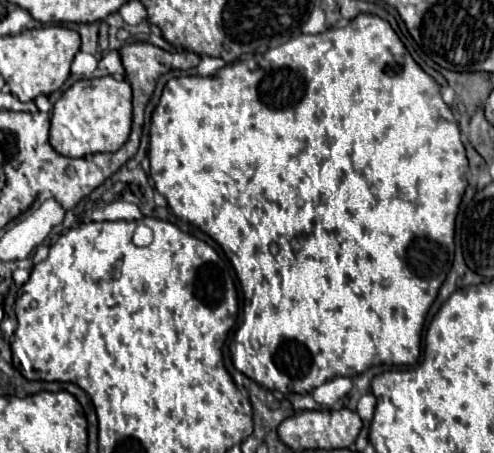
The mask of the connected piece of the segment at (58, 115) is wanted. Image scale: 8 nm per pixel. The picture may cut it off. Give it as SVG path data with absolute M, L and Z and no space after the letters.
M102 76L74 82L52 108L50 144L68 158L82 158L96 152L116 152L130 136L132 88L124 78Z

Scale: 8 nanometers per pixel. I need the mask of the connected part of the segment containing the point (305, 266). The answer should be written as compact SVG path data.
M358 14L344 28L328 28L326 32L314 34L314 36L300 34L298 38L292 38L290 42L286 42L286 44L282 44L282 46L278 46L274 50L268 50L264 56L256 56L256 58L250 58L250 60L240 60L240 62L228 64L222 70L218 70L214 76L206 76L206 78L202 78L202 76L172 78L164 86L162 98L160 98L160 102L158 102L158 106L156 106L154 114L152 114L148 158L150 158L150 176L154 180L154 186L168 200L168 206L174 210L174 214L178 218L190 222L192 226L200 228L210 238L214 238L220 244L220 248L224 250L224 254L228 256L228 260L232 262L232 266L234 266L234 270L238 274L238 280L240 280L240 286L242 286L242 292L244 292L246 300L244 300L242 322L239 323L234 338L232 338L232 344L230 344L232 362L234 362L236 370L240 370L242 374L246 374L254 382L266 386L268 390L280 390L282 394L288 394L288 392L302 394L302 392L312 392L314 388L318 388L320 384L324 384L326 380L332 380L336 376L354 378L354 376L366 372L370 366L378 366L382 362L388 364L388 366L392 366L392 364L394 366L412 366L412 364L418 362L418 358L420 358L420 334L422 334L422 326L424 326L428 308L432 306L432 302L434 302L442 282L446 280L448 270L452 268L452 260L454 260L454 220L456 220L458 206L460 206L460 200L462 200L466 184L468 184L468 180L466 180L468 158L466 158L464 144L460 140L458 124L454 122L454 114L450 112L450 108L442 100L438 82L432 76L428 76L414 62L414 58L404 48L402 40L398 38L398 34L392 30L392 26L386 20L382 20L380 16L374 16L374 14Z

